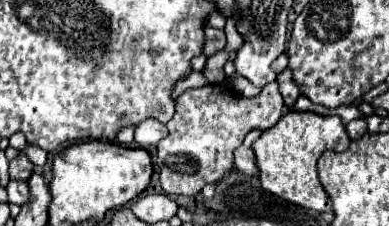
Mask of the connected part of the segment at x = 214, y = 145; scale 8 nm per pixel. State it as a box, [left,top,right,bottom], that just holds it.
[158,83,284,195]

